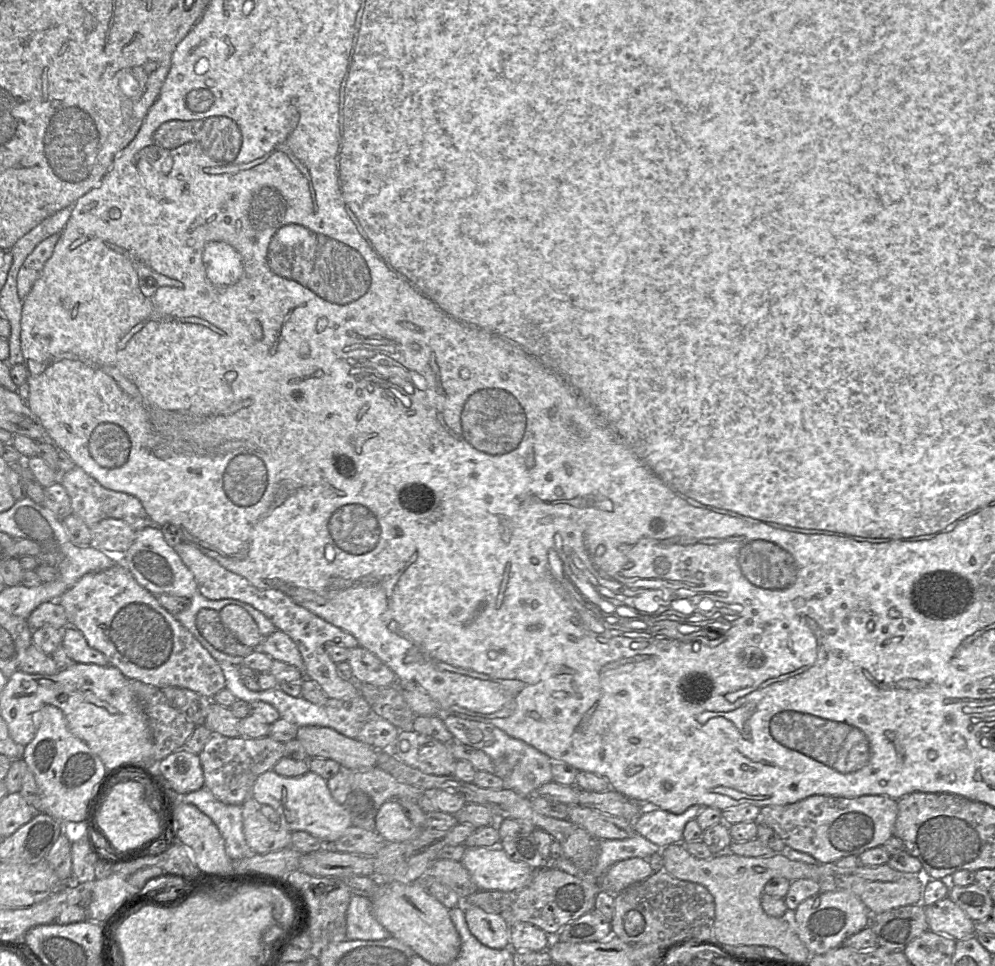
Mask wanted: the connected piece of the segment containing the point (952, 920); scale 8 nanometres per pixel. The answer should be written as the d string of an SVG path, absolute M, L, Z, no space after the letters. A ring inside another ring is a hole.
M945 897L924 906L928 930L962 940L975 935L975 922L952 900Z

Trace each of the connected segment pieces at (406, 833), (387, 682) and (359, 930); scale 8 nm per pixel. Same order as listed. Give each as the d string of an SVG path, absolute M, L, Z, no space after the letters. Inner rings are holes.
M388 800L380 807L375 825L377 833L386 843L415 838L422 830L410 821L397 800Z
M361 646L350 649L348 663L356 684L367 683L376 687L389 687L398 682L397 676L387 665Z
M351 896L346 918L346 940L386 940L392 937L376 920L372 901L364 896Z

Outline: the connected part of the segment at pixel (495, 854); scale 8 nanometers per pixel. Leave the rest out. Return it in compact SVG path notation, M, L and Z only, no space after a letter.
M500 846L466 848L461 863L478 891L522 889L531 882L535 870L524 862L511 860Z

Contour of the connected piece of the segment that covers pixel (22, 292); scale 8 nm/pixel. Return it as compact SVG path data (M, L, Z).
M56 233L44 239L25 259L17 278L18 295L21 300L24 300L31 291L60 236L61 233Z

